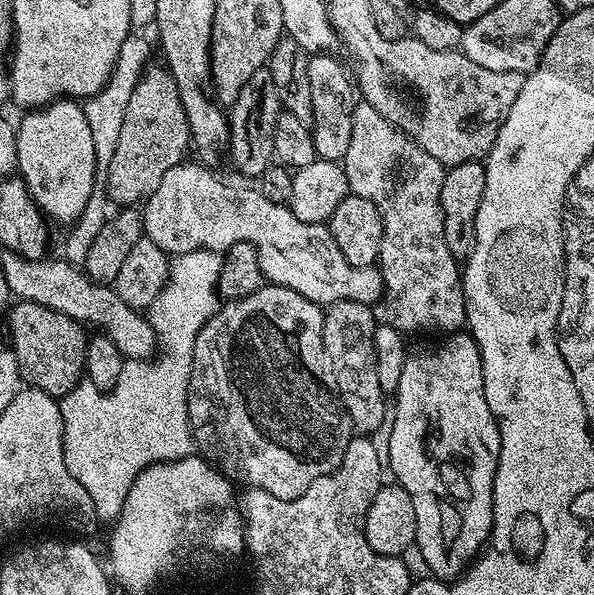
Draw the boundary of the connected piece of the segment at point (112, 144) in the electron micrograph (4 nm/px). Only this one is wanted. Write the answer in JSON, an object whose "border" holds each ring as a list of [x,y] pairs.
{"border":[[[130,33],[128,35],[118,51],[118,61],[115,62],[107,85],[98,94],[89,96],[82,105],[86,121],[89,122],[90,133],[93,134],[96,169],[94,185],[91,186],[90,201],[86,203],[86,209],[73,224],[72,230],[74,231],[69,233],[64,245],[65,260],[74,266],[83,266],[86,257],[89,256],[90,245],[120,210],[119,204],[108,196],[109,169],[111,158],[118,149],[119,134],[122,133],[122,120],[126,115],[127,102],[130,101],[131,94],[137,88],[138,81],[141,80],[141,75],[151,60],[149,59],[150,43],[140,35],[143,34]]]}

